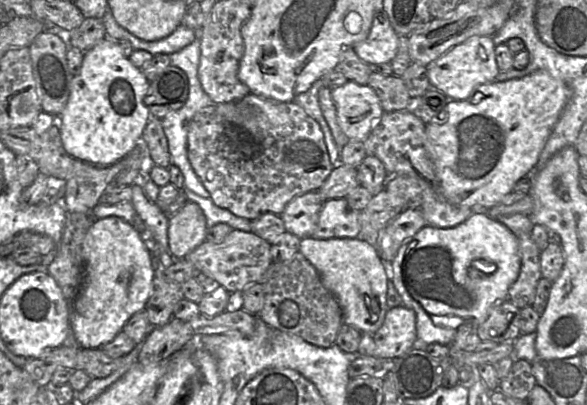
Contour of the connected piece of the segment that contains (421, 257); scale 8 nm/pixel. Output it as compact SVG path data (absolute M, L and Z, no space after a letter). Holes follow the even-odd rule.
M473 213L455 227L423 227L401 245L391 264L391 281L402 298L402 306L414 310L416 314L416 344L438 343L449 346L460 325L471 325L475 332L487 319L493 306L508 299L509 288L519 276L521 258L518 238L512 231L486 213ZM474 261L492 262L496 268L491 274L470 275Z

